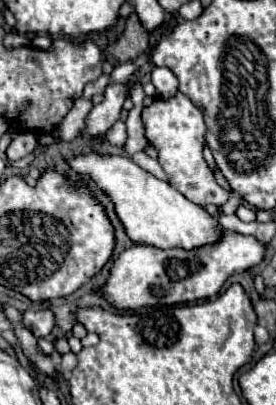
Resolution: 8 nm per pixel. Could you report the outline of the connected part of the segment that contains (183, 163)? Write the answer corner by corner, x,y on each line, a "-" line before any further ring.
181,92
167,100
153,100
151,106
143,110
143,124
147,132
147,140
159,152
159,164
171,178
171,186
175,186
187,200
205,206
205,204
225,204
229,194
215,182
213,172
209,170
203,158
205,146
205,122
203,112

